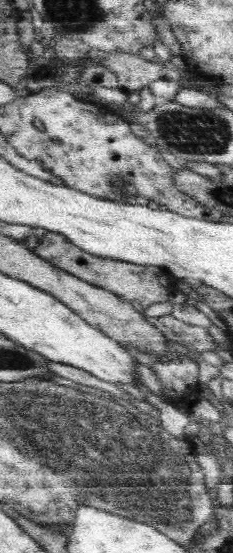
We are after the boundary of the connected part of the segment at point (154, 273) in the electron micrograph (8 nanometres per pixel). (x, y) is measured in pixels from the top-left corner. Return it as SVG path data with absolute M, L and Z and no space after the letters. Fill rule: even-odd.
M47 231L39 240L39 245L33 249L34 253L53 266L60 267L61 270L95 287L101 287L105 290L111 290L113 294L120 295L133 308L140 311L141 314L155 302L165 302L172 293L171 288L174 279L166 269L159 266L137 264L133 262L123 262L120 259L103 258L85 252L81 247L75 246L65 235L58 232Z

